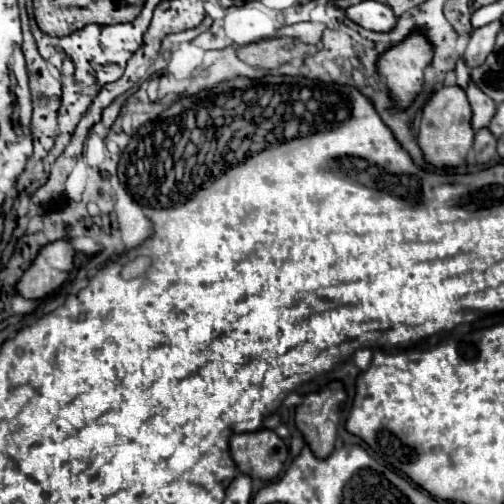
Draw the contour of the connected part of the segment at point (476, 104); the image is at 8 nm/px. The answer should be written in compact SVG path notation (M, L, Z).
M469 84L467 88L467 100L471 104L471 112L473 112L473 130L481 130L481 128L487 128L491 118L495 116L495 102L485 96L475 84Z

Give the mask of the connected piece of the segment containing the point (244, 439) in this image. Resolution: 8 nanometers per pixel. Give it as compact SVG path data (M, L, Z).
M267 428L257 432L233 434L231 436L231 456L237 468L251 478L273 480L287 460L289 452L285 442Z

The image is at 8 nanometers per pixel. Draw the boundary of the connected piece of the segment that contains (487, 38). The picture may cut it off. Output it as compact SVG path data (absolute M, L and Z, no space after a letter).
M491 22L491 24L485 24L481 28L475 28L471 32L471 38L469 38L469 46L463 54L463 60L469 68L475 68L475 66L481 66L485 62L485 58L489 56L489 52L493 50L495 46L495 36L497 32L501 30L501 22Z

